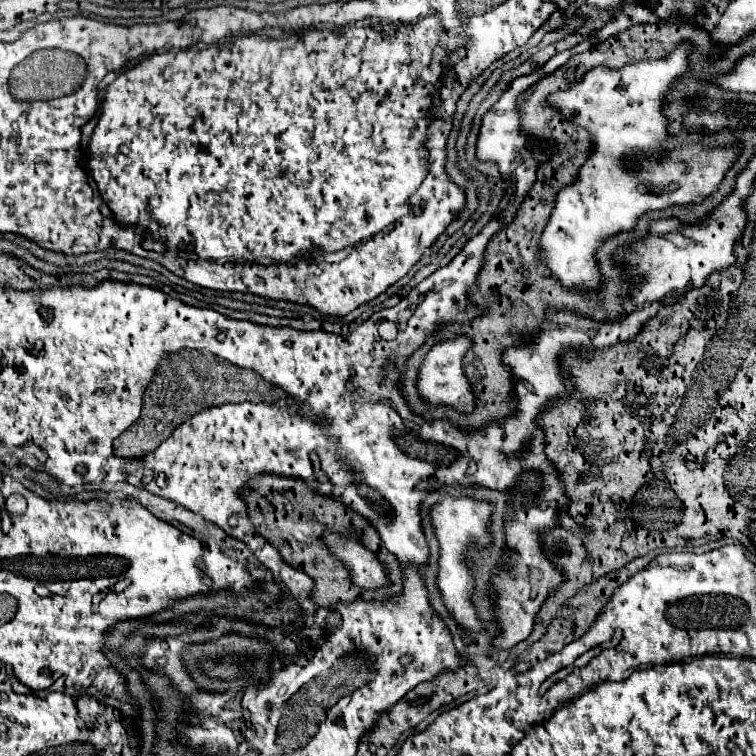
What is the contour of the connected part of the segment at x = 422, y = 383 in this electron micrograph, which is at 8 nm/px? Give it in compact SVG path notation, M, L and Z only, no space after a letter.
M456 337L452 341L440 343L436 347L430 349L430 353L426 355L422 367L420 367L420 379L418 379L418 391L420 395L430 403L430 405L440 405L440 403L448 403L452 407L456 407L458 411L472 411L474 409L474 395L472 395L472 387L462 371L462 357L466 355L470 347L470 339L466 337Z

